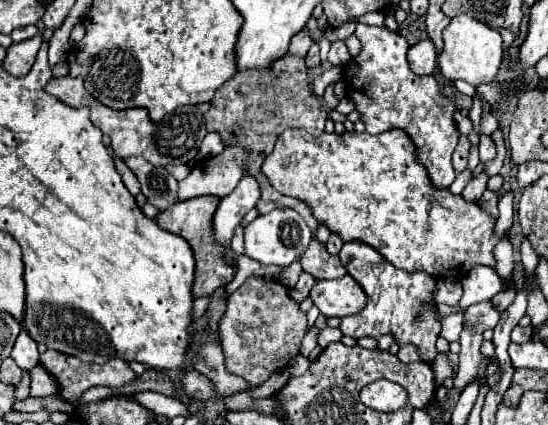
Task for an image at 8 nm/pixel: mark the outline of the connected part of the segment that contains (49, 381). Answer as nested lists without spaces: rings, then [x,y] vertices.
[[[37,364],[33,370],[29,370],[31,376],[31,396],[55,396],[57,394],[57,382],[55,378],[41,366]]]

